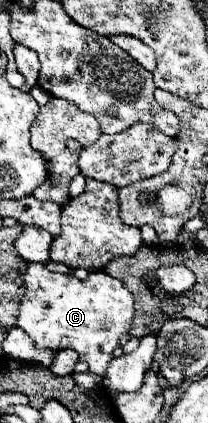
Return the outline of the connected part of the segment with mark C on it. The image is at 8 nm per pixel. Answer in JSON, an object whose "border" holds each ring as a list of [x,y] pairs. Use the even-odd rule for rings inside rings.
{"border":[[[30,263],[24,275],[24,290],[17,324],[35,346],[55,352],[73,348],[89,364],[89,372],[103,376],[119,338],[127,334],[135,314],[133,294],[127,286],[101,270],[79,280],[72,274],[51,272],[43,264]]]}

